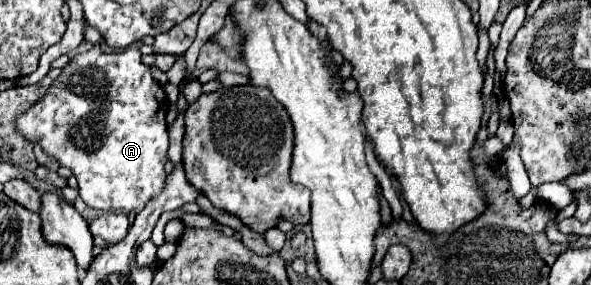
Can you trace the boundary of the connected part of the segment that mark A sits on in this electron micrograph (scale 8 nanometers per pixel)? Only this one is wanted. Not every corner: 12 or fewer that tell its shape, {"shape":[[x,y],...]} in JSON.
{"shape":[[141,51],[67,63],[19,131],[87,207],[163,191],[169,109]]}

